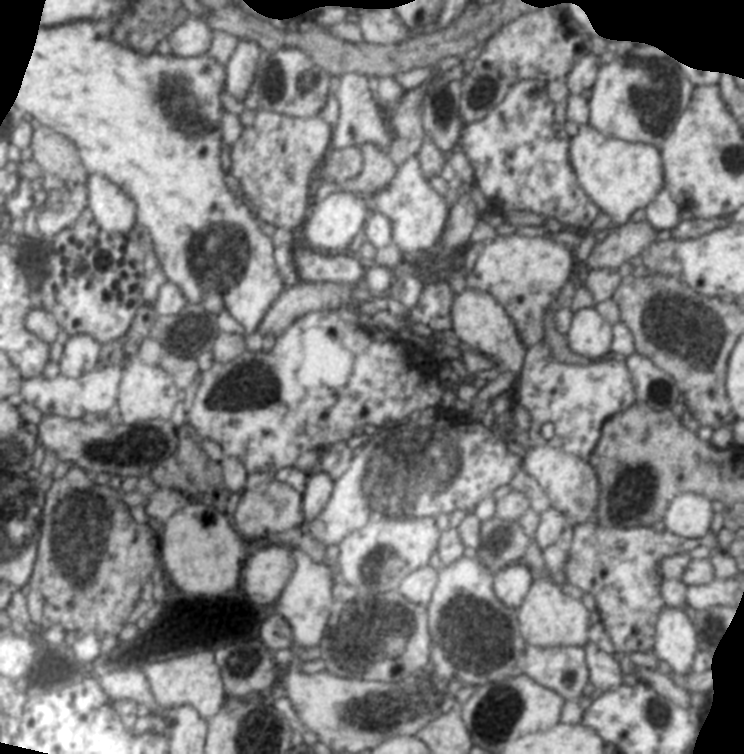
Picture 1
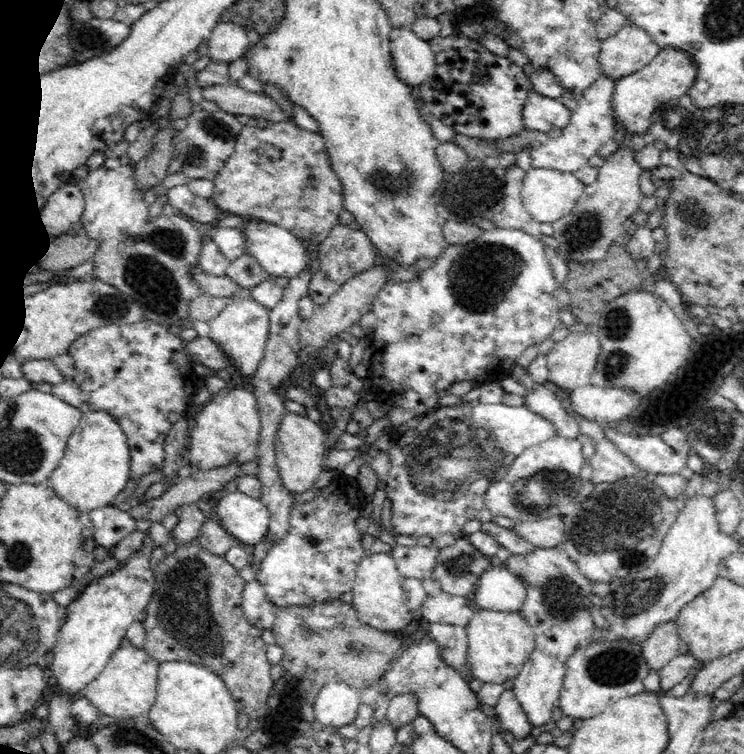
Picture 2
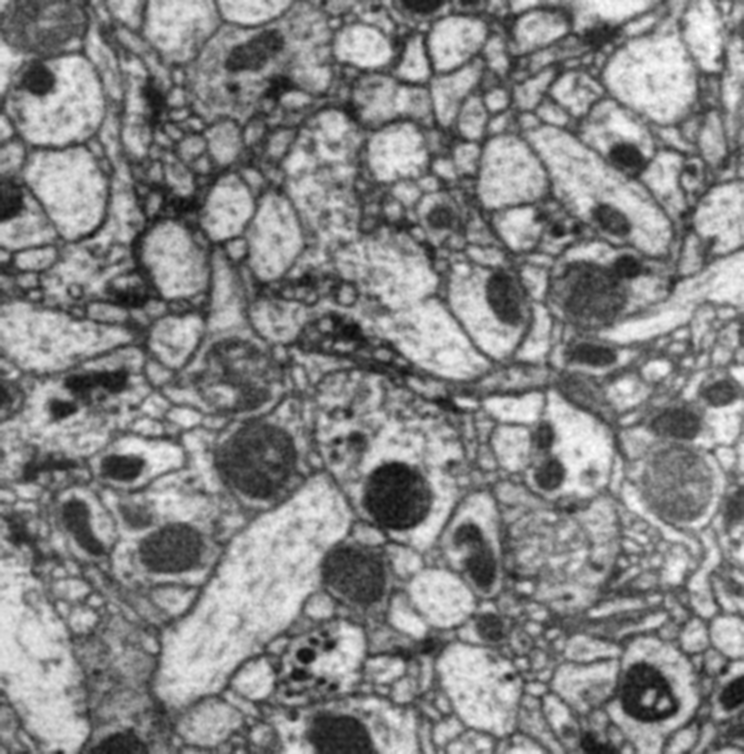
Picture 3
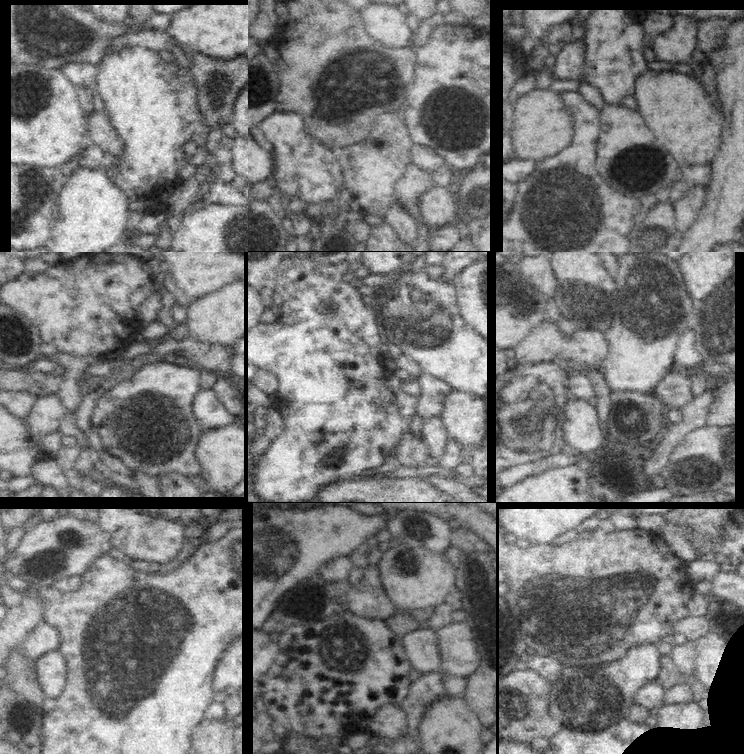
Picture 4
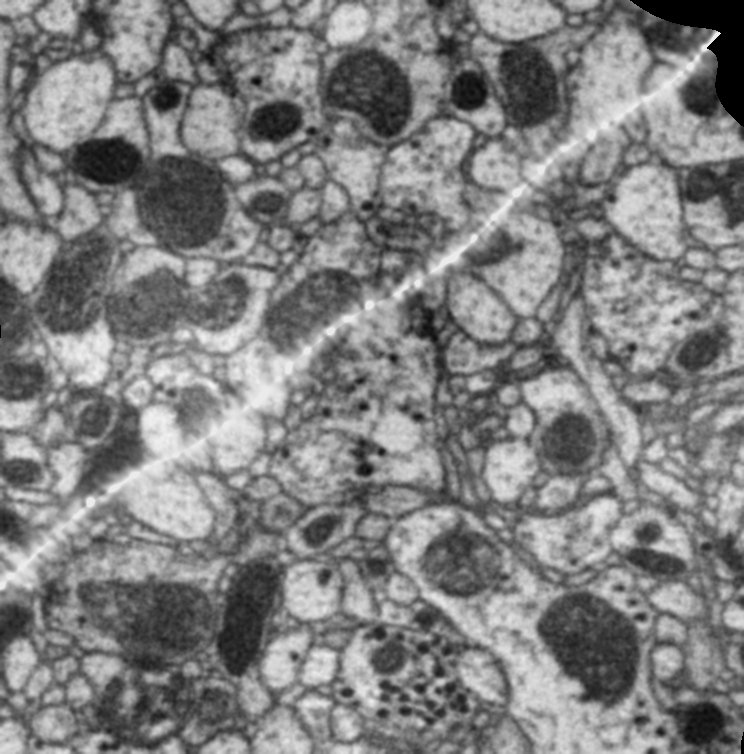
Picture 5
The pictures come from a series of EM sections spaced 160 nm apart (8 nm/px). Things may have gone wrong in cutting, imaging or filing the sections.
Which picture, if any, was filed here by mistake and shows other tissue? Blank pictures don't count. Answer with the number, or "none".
none

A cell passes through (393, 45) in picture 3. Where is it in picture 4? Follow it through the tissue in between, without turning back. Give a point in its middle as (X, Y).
(388, 24)

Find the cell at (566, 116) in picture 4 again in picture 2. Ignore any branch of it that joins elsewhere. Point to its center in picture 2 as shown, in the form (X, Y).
(501, 643)

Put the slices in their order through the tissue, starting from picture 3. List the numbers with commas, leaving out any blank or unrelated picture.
3, 2, 1, 5, 4

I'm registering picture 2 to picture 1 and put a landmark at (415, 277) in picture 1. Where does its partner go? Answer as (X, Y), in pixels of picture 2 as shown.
(299, 353)

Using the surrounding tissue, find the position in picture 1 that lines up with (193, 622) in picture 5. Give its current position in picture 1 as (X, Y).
(88, 497)

